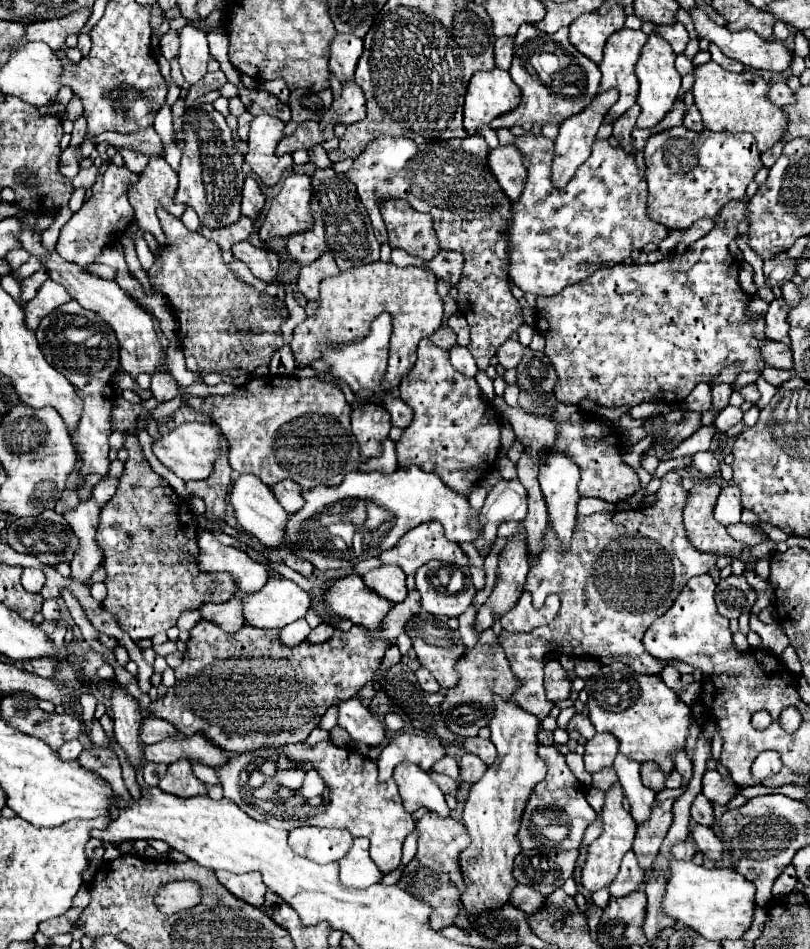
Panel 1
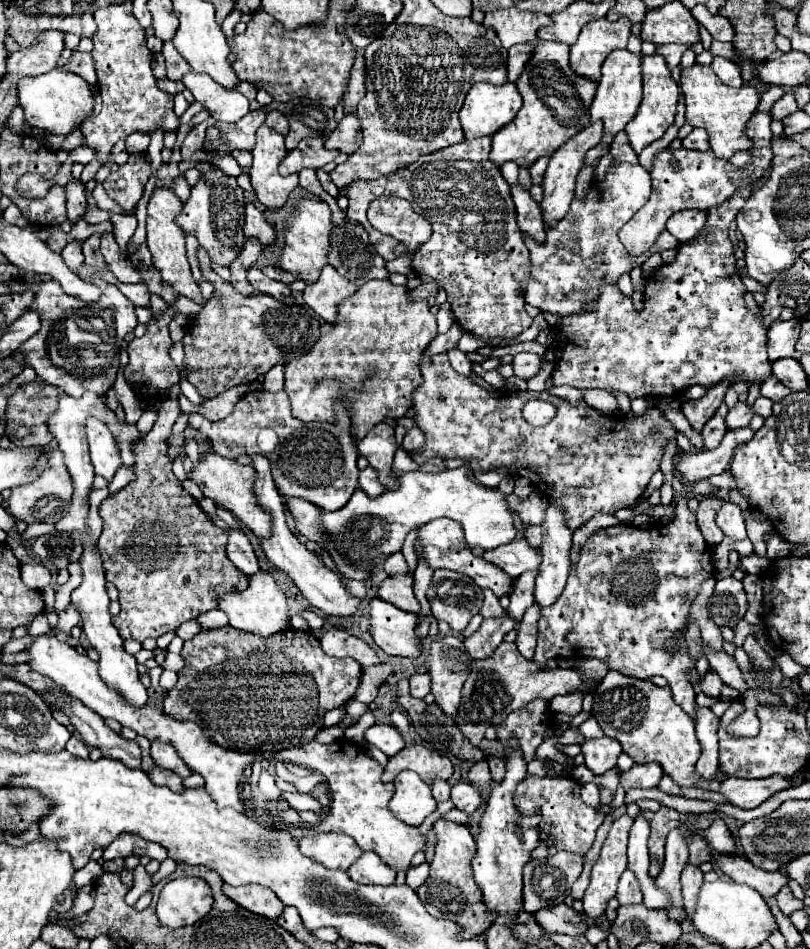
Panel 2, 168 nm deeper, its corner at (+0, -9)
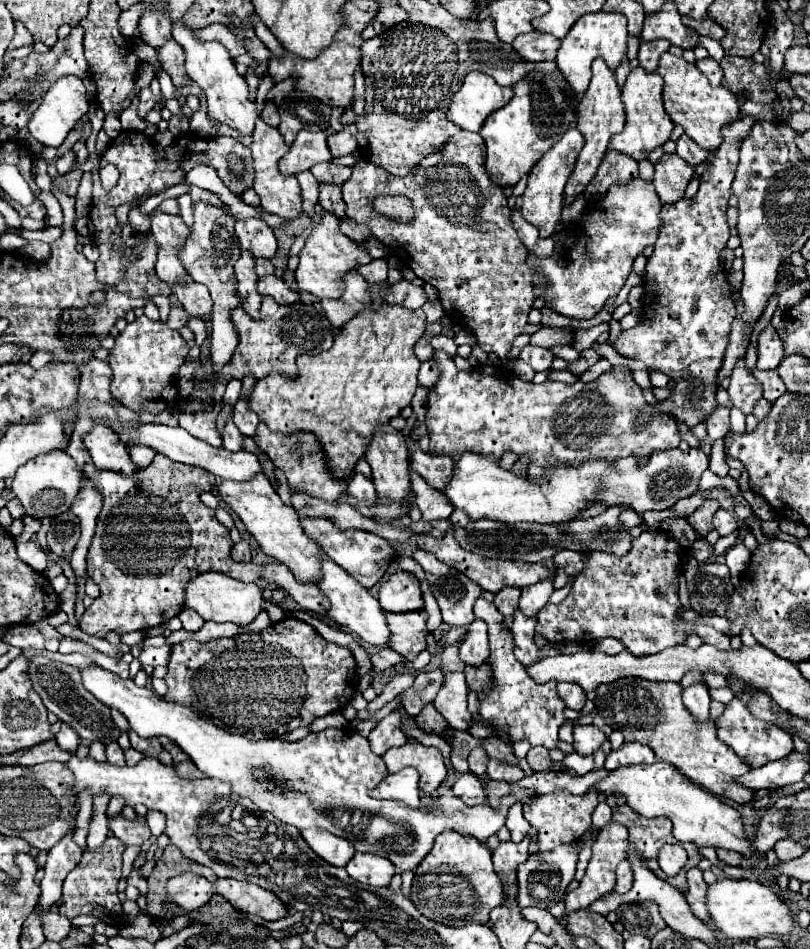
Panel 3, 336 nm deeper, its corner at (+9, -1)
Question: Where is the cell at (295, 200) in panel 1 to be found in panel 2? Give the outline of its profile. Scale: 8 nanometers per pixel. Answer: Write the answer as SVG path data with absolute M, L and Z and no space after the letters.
M300 200L296 204L294 216L288 222L286 244L280 256L280 268L298 276L298 280L310 284L318 280L318 274L328 264L328 254L332 250L332 212L322 200Z

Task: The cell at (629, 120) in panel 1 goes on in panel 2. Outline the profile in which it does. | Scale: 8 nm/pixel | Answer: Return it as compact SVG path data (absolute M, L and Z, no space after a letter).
M624 132L616 134L616 138L614 138L614 142L612 142L612 148L610 148L610 154L612 154L614 164L622 164L622 162L638 164L638 156L636 156L636 152L630 148L628 136L626 136Z

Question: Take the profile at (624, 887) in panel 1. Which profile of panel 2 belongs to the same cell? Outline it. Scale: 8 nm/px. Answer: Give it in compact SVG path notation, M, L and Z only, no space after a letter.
M626 870L620 878L616 898L620 904L642 904L642 892L640 892L638 880L630 870Z

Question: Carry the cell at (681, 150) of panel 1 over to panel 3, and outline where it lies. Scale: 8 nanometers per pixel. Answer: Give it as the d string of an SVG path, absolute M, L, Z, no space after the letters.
M665 154L655 164L655 190L663 204L671 204L683 198L687 184L695 178L695 166L685 162L677 154Z

